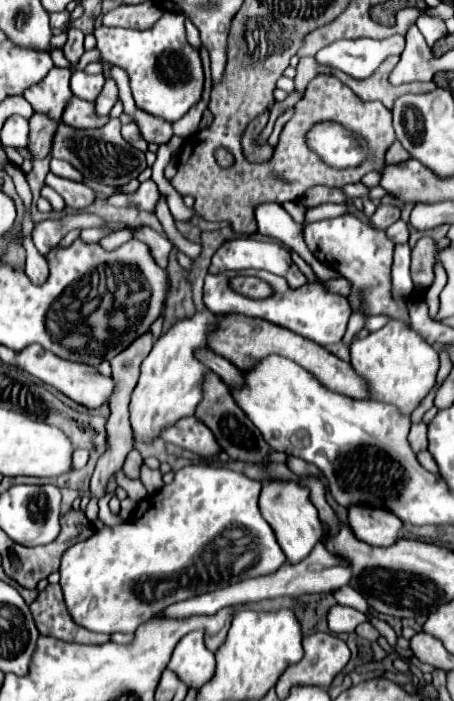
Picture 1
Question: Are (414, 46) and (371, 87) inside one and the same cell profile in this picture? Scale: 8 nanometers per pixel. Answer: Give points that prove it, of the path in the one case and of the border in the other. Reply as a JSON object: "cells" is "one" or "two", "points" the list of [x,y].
{"cells":"two","points":[[400,56],[399,63],[397,63],[397,66],[388,78],[394,86],[403,87],[411,86],[413,83],[428,82]]}

